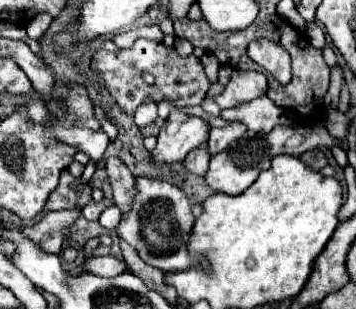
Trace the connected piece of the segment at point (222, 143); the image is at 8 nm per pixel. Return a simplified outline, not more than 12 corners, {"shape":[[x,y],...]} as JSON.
{"shape":[[243,124],[213,128],[209,154],[219,154],[245,132]]}

